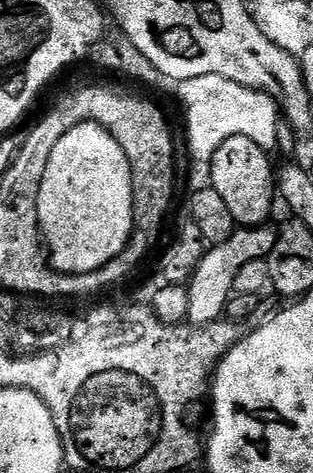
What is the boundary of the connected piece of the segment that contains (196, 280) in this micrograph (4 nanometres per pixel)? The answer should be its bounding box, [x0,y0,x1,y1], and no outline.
[186,225,277,327]

